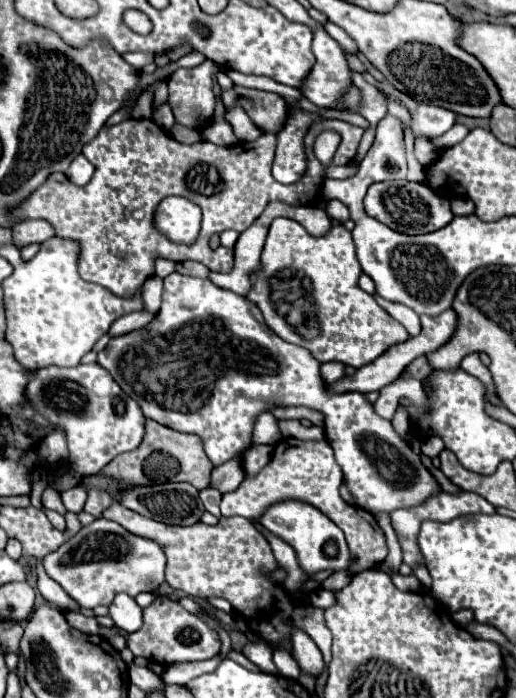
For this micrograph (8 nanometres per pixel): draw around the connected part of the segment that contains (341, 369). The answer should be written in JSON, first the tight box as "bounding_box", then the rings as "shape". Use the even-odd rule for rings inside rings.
{"bounding_box":[321,361,345,383],"shape":[[[337,361],[323,363],[323,365],[321,365],[321,377],[323,377],[327,383],[335,383],[335,381],[339,381],[339,379],[345,377],[345,365],[343,365],[343,363],[337,363]]]}

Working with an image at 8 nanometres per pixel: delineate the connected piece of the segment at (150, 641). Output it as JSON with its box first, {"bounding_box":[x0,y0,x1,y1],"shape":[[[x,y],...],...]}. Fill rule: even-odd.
{"bounding_box":[127,595,221,665],"shape":[[[157,595],[157,599],[143,609],[143,627],[131,633],[127,647],[135,657],[145,657],[161,665],[173,665],[183,661],[205,661],[219,653],[221,641],[219,635],[207,627],[199,617],[185,611],[177,601]]]}

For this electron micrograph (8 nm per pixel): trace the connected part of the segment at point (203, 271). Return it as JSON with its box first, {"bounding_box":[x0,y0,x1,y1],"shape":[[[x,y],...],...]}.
{"bounding_box":[177,261,209,277],"shape":[[[183,261],[183,263],[177,263],[177,271],[179,273],[185,273],[185,275],[195,275],[195,277],[209,277],[209,267],[205,267],[203,263],[197,263],[197,261]]]}

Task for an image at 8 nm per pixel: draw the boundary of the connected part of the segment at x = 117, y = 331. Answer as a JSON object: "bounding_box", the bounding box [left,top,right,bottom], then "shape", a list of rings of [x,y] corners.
{"bounding_box":[109,311,153,337],"shape":[[[137,311],[137,313],[129,313],[129,315],[123,315],[121,319],[117,319],[111,329],[109,329],[109,337],[119,337],[119,335],[127,335],[135,329],[141,329],[145,327],[149,321],[153,319],[153,315],[145,313],[145,311]]]}

